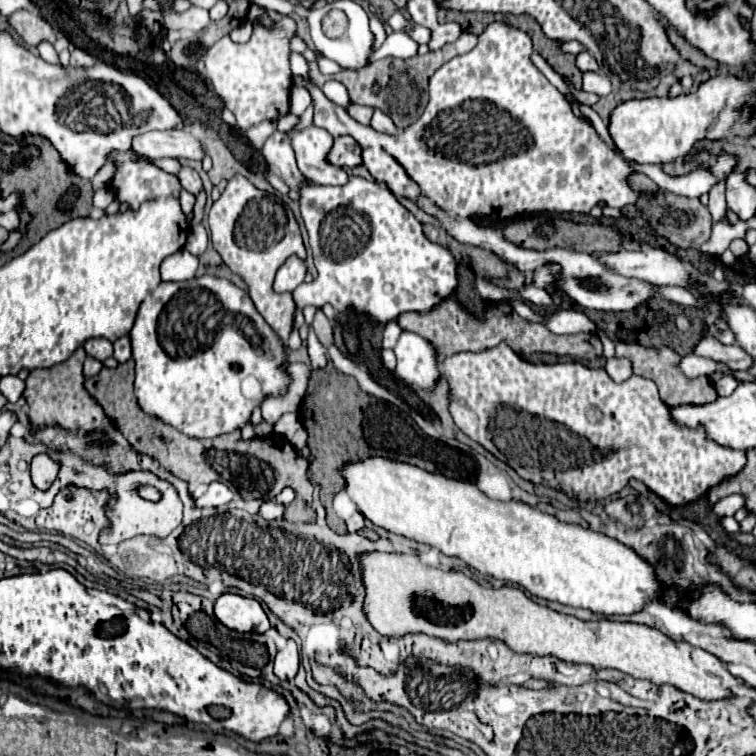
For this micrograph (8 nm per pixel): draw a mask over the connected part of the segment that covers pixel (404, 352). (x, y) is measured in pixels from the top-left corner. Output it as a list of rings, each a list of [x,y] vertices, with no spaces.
[[[402,332],[394,354],[398,358],[396,372],[402,380],[412,382],[420,388],[432,388],[440,376],[440,364],[436,362],[434,346],[414,332]]]

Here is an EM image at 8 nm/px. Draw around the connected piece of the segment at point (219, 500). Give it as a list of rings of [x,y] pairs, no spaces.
[[[212,482],[210,486],[208,486],[208,490],[200,496],[200,498],[196,498],[196,506],[198,508],[204,508],[204,506],[212,506],[212,508],[218,508],[218,506],[224,506],[224,504],[228,504],[230,500],[232,500],[232,490],[226,486],[226,484],[222,484],[222,482]]]

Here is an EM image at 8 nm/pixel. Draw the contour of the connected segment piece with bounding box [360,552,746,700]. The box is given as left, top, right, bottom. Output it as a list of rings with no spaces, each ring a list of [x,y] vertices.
[[[370,552],[360,558],[360,566],[366,586],[364,610],[382,636],[426,634],[446,642],[494,638],[518,654],[556,656],[574,664],[590,664],[596,670],[616,668],[652,684],[670,684],[700,700],[732,698],[730,688],[746,684],[742,678],[732,676],[714,654],[686,642],[674,642],[650,626],[614,620],[584,622],[532,602],[520,588],[484,588],[462,572],[430,568],[410,554]]]

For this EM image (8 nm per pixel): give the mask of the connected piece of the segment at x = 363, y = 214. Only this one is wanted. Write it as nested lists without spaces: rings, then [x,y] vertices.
[[[278,130],[266,140],[262,154],[268,166],[272,166],[274,170],[278,168],[282,180],[290,188],[296,188],[300,194],[300,214],[308,230],[314,264],[318,268],[316,280],[312,280],[310,284],[300,284],[292,292],[296,308],[304,308],[308,304],[324,306],[330,302],[338,312],[354,308],[356,312],[370,314],[374,320],[386,324],[410,310],[428,312],[456,290],[458,278],[456,278],[454,256],[440,244],[426,240],[426,236],[422,234],[422,224],[414,218],[414,214],[410,214],[400,204],[400,200],[390,192],[390,188],[360,176],[350,176],[350,180],[344,186],[310,184],[296,166],[294,150],[290,146],[288,136]]]

